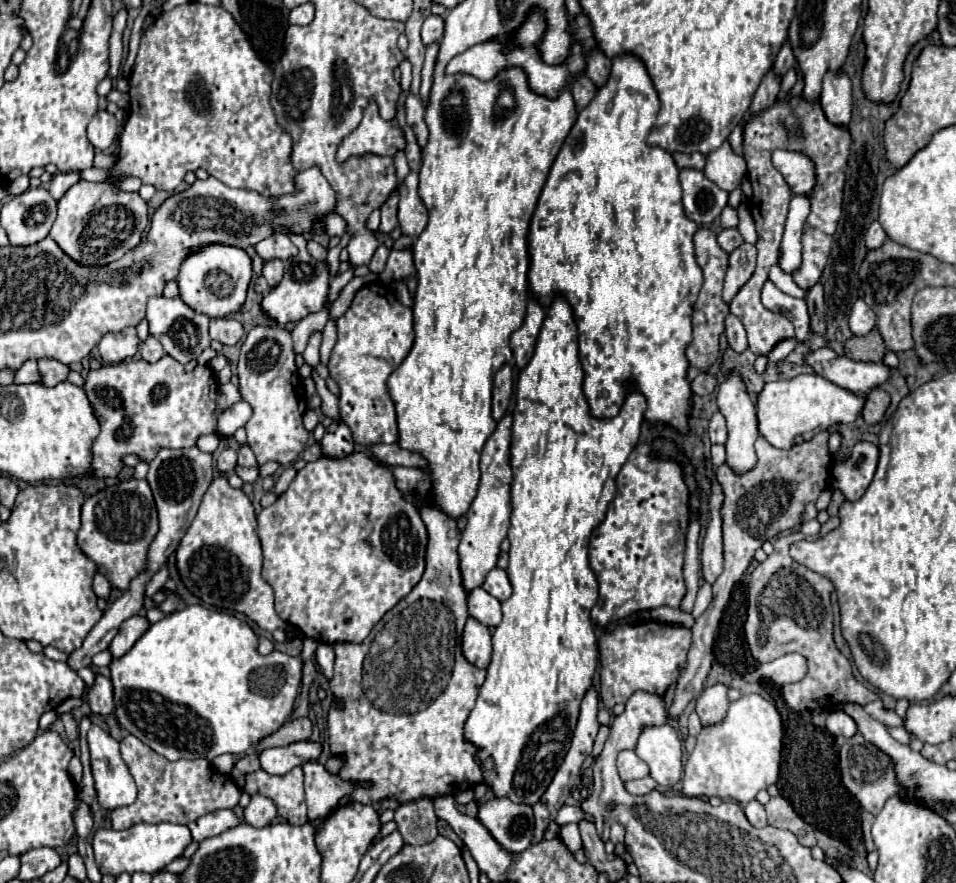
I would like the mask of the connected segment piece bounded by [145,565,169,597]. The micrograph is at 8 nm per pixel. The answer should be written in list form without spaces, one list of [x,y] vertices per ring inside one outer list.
[[[167,565],[160,569],[151,579],[146,587],[145,595],[153,597],[162,587],[164,587],[169,577]]]

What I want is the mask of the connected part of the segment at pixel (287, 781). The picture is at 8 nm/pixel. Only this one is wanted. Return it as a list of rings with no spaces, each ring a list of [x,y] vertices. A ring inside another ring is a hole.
[[[293,768],[285,776],[271,776],[265,770],[257,770],[245,774],[243,790],[249,796],[261,794],[275,802],[277,814],[285,818],[289,824],[305,824],[307,822],[307,806],[303,792],[303,776],[301,768]]]

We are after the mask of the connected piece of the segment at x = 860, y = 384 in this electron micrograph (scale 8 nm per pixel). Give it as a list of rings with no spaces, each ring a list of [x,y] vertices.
[[[819,348],[807,354],[805,364],[811,366],[815,374],[857,394],[867,394],[889,378],[889,368],[885,364],[853,362],[845,356],[837,356],[831,348]]]

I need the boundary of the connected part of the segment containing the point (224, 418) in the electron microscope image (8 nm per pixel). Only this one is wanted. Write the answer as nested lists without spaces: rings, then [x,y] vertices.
[[[245,400],[233,404],[233,406],[231,406],[229,410],[225,410],[221,416],[217,416],[217,426],[219,426],[217,430],[219,430],[219,434],[221,434],[221,436],[235,434],[237,428],[241,428],[241,426],[247,424],[247,420],[251,418],[251,414],[253,414],[253,410],[251,410],[251,406],[249,406]]]

